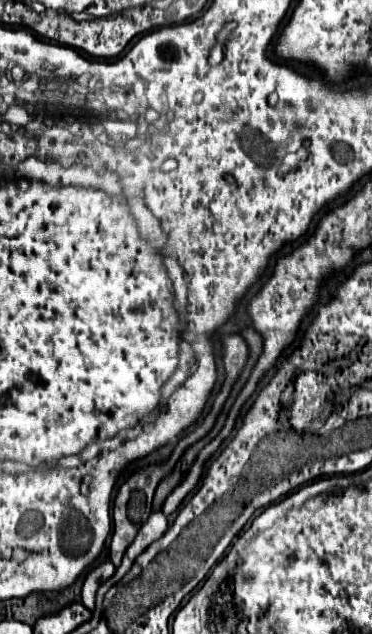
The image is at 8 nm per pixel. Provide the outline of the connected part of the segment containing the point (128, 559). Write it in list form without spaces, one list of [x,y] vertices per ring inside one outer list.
[[[161,511],[151,513],[149,521],[145,523],[145,527],[141,527],[137,539],[133,541],[133,545],[131,545],[129,551],[125,553],[125,559],[123,559],[121,567],[117,569],[117,577],[123,577],[123,575],[131,569],[133,561],[145,551],[145,547],[149,547],[153,541],[157,541],[157,539],[161,539],[161,537],[165,535],[167,527],[169,527],[169,525],[167,525],[167,517],[165,517]]]

